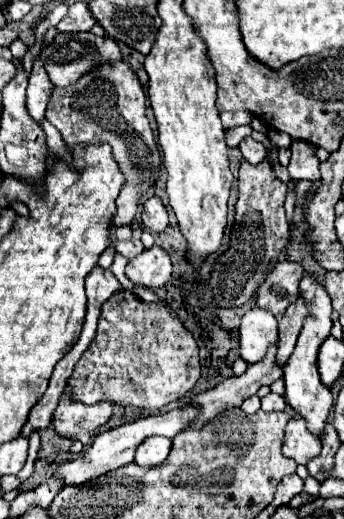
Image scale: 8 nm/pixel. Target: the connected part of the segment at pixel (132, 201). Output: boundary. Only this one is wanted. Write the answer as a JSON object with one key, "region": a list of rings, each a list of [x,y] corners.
{"region":[[[126,62],[104,64],[102,68],[84,74],[74,86],[54,88],[46,108],[46,120],[60,130],[70,148],[88,144],[96,146],[104,142],[112,146],[112,156],[124,174],[124,186],[116,198],[112,226],[132,224],[144,196],[148,196],[154,182],[160,178],[164,160],[146,118],[146,94],[138,76]]]}

